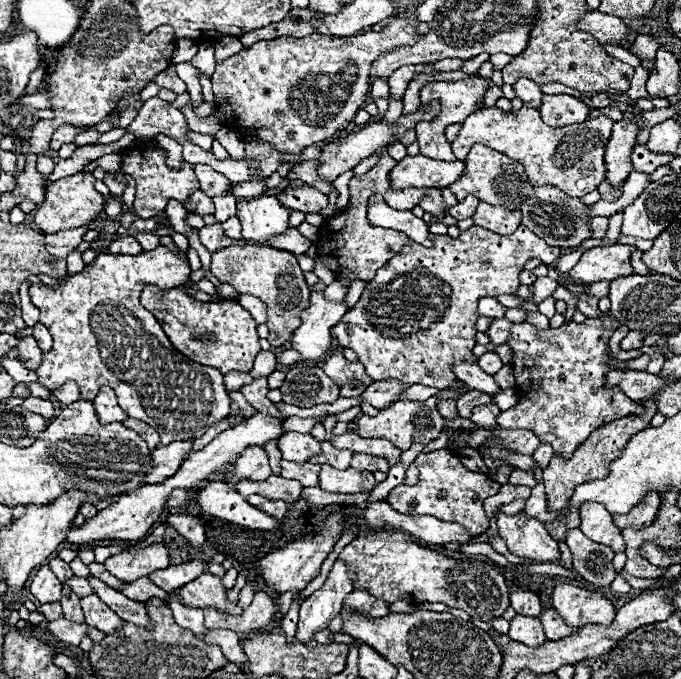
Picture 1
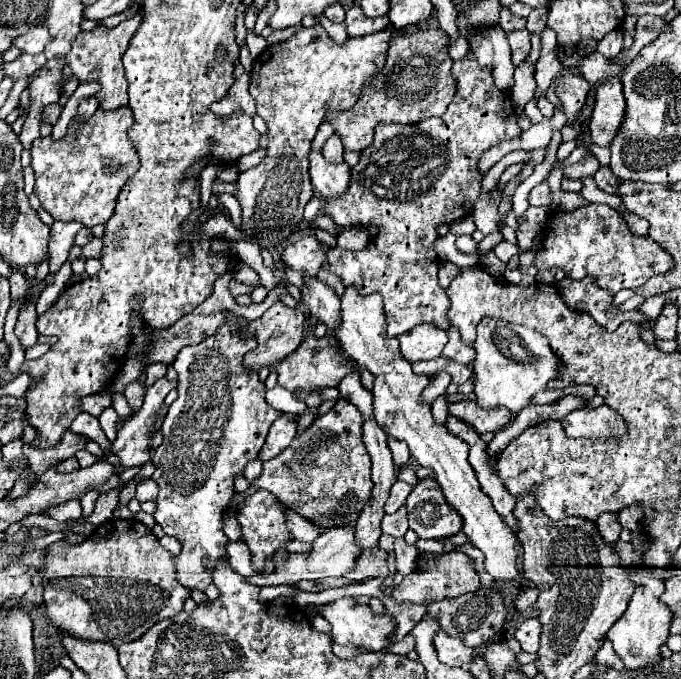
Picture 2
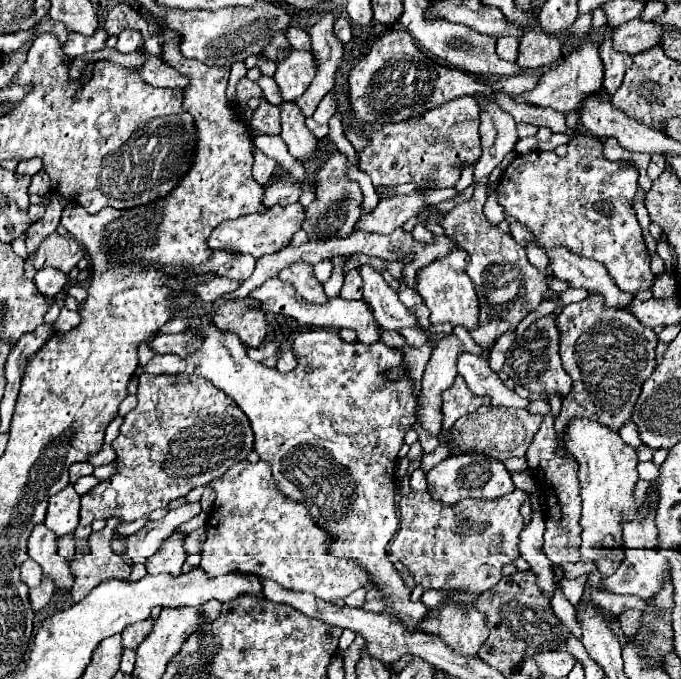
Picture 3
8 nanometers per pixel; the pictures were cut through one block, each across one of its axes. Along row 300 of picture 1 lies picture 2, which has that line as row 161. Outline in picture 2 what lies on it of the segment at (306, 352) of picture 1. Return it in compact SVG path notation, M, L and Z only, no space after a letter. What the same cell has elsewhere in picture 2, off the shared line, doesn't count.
M322 150L310 152L310 178L320 196L328 200L328 196L342 196L344 188L348 188L350 166L346 162L334 164L324 160Z

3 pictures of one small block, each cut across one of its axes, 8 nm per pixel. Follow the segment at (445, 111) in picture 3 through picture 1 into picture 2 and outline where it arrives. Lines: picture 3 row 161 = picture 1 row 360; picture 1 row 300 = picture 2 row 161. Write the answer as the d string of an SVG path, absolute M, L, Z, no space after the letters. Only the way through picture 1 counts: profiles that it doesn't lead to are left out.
M468 52L462 60L454 62L452 74L458 80L458 86L444 116L428 118L418 124L378 124L374 128L374 142L360 152L358 164L350 170L350 184L346 194L324 202L324 214L328 214L340 228L376 228L376 234L370 238L364 250L354 252L334 246L328 252L328 262L332 272L340 276L346 286L356 286L362 292L382 294L388 336L404 334L418 324L430 324L440 330L448 330L452 326L448 320L448 296L446 290L438 284L440 262L438 254L434 252L438 226L460 220L472 210L482 182L476 164L484 150L504 140L512 140L522 132L516 124L512 98L510 94L496 88L492 68L480 66L476 56Z

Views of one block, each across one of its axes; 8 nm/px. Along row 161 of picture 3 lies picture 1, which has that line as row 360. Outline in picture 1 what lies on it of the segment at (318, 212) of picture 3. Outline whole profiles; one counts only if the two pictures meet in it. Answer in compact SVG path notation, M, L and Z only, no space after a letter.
M334 354L322 366L324 372L338 384L340 396L354 398L360 396L368 386L368 374L360 362L348 362L342 354Z

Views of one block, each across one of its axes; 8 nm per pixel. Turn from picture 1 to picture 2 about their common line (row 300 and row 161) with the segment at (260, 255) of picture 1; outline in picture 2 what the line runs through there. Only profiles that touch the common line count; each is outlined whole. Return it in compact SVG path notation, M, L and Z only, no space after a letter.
M322 26L300 28L286 42L268 46L262 52L262 56L254 62L250 94L256 100L258 116L264 118L268 124L268 154L260 166L242 172L236 182L238 202L242 206L242 232L250 238L250 242L258 244L260 240L288 238L298 228L304 206L312 198L312 184L308 176L308 152L312 148L316 130L322 124L326 112L346 110L346 108L352 108L352 104L356 104L364 80L366 78L370 80L384 66L388 42L394 34L400 34L400 32L388 26L376 34L348 38L344 44L336 44L332 42L332 38L328 38Z

